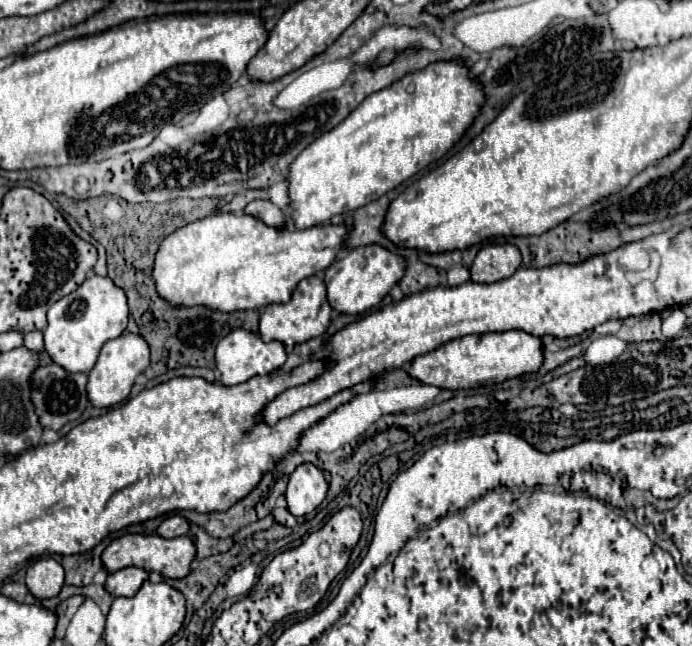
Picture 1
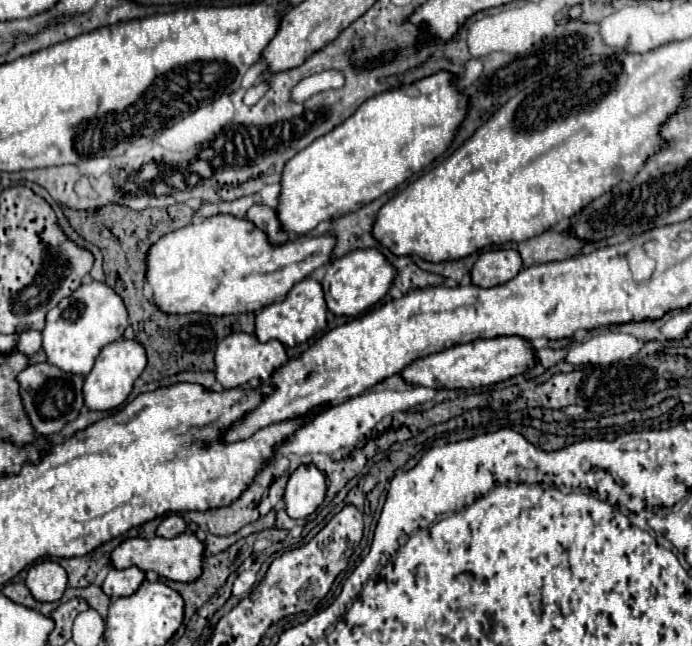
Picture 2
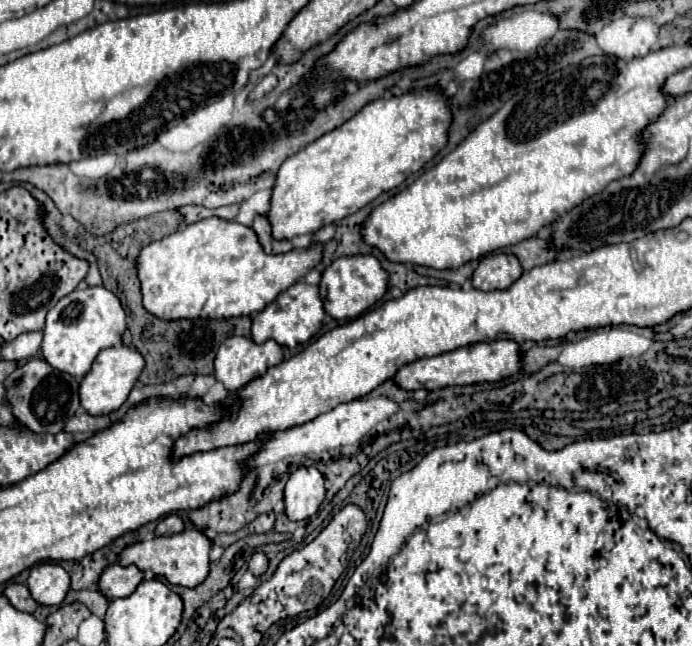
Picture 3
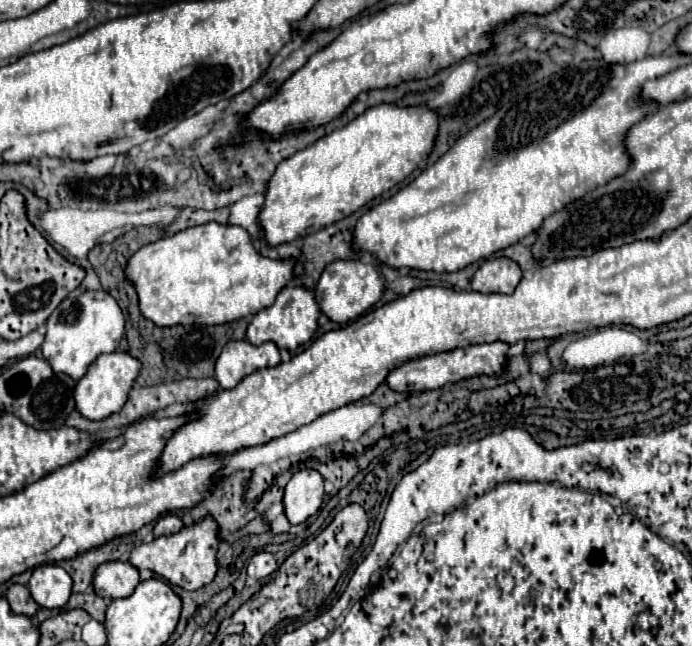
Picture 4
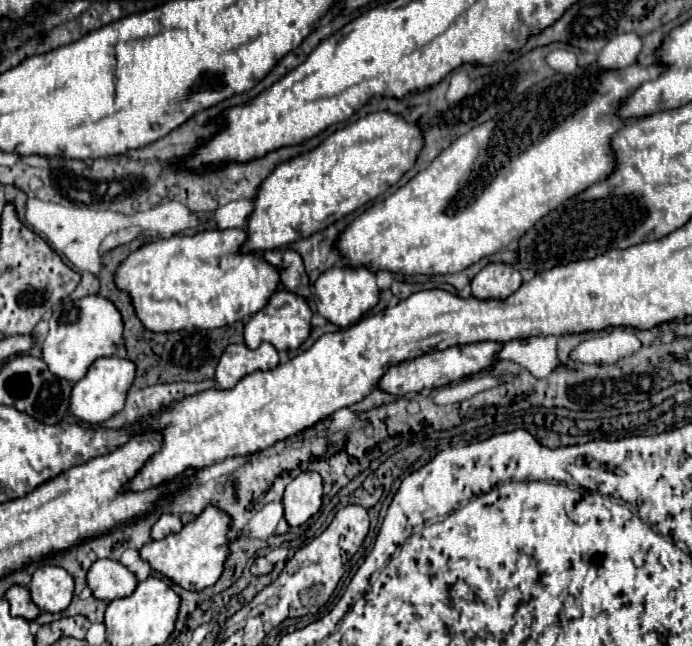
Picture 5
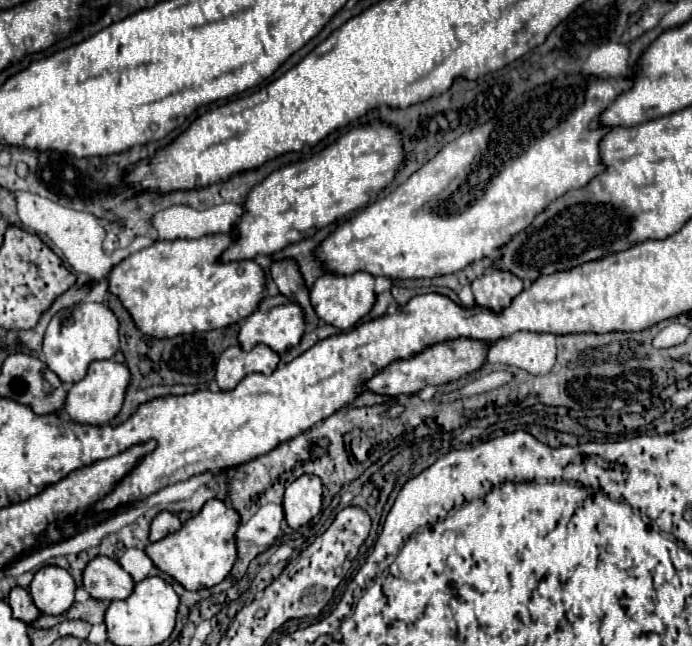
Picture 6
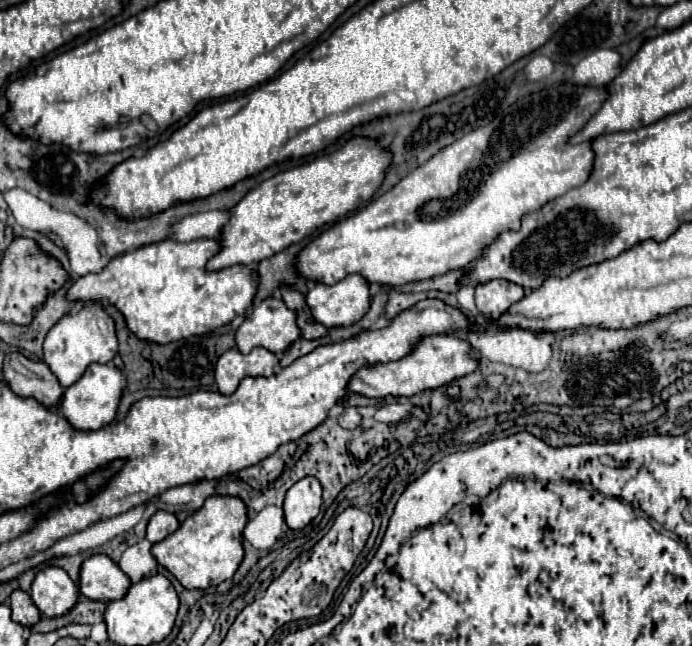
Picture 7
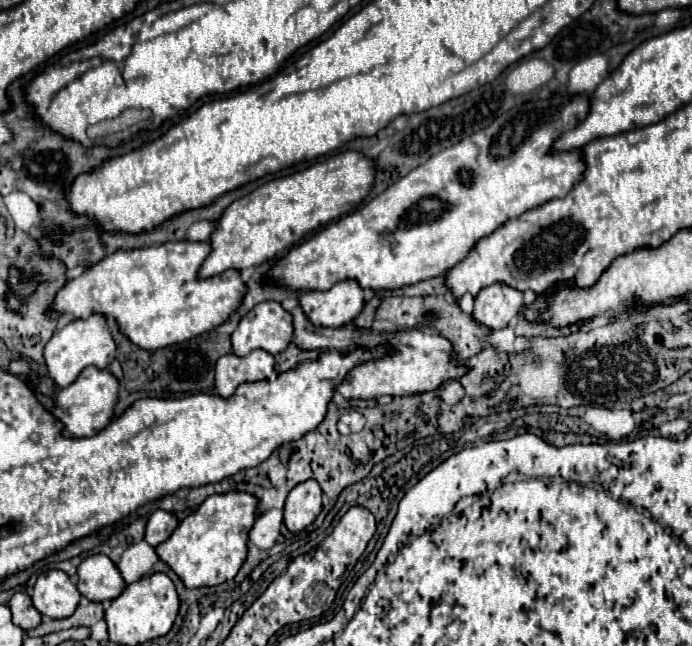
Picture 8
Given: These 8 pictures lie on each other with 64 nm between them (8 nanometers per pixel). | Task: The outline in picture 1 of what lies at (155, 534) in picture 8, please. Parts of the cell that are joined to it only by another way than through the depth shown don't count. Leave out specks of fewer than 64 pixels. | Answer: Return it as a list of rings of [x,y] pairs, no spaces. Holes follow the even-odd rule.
[[[172,514],[168,516],[160,526],[158,526],[158,534],[162,538],[176,538],[176,536],[186,536],[190,530],[190,524],[186,518],[182,518],[180,514]]]

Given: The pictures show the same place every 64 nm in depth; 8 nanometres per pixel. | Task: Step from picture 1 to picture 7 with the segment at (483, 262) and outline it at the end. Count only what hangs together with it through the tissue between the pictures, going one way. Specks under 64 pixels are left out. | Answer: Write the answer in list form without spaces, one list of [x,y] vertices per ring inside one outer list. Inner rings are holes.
[[[490,280],[476,286],[476,308],[484,318],[496,318],[504,314],[522,296],[522,286],[508,280]]]

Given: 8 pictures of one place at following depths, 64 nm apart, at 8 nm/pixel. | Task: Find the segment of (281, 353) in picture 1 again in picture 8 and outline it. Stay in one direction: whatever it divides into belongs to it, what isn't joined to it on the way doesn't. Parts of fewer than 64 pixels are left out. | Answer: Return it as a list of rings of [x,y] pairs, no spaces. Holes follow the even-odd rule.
[[[252,350],[248,356],[236,356],[234,352],[222,356],[216,362],[216,388],[222,398],[230,398],[242,382],[256,382],[272,378],[274,356],[266,350]]]

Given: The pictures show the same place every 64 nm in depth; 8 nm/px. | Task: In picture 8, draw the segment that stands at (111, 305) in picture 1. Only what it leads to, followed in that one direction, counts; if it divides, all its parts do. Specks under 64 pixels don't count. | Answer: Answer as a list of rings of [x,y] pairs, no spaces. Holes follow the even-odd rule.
[[[90,314],[88,318],[76,318],[64,324],[46,344],[44,358],[48,366],[48,376],[56,382],[58,388],[70,386],[86,366],[108,368],[116,358],[116,344],[108,330],[106,318],[102,314]]]

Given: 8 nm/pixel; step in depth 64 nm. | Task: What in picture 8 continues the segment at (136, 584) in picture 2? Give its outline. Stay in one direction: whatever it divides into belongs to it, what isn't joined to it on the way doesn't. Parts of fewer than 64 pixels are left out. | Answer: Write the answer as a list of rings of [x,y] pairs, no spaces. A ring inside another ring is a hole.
[[[94,554],[78,566],[78,590],[92,602],[114,600],[122,594],[126,582],[116,564],[106,554]]]

